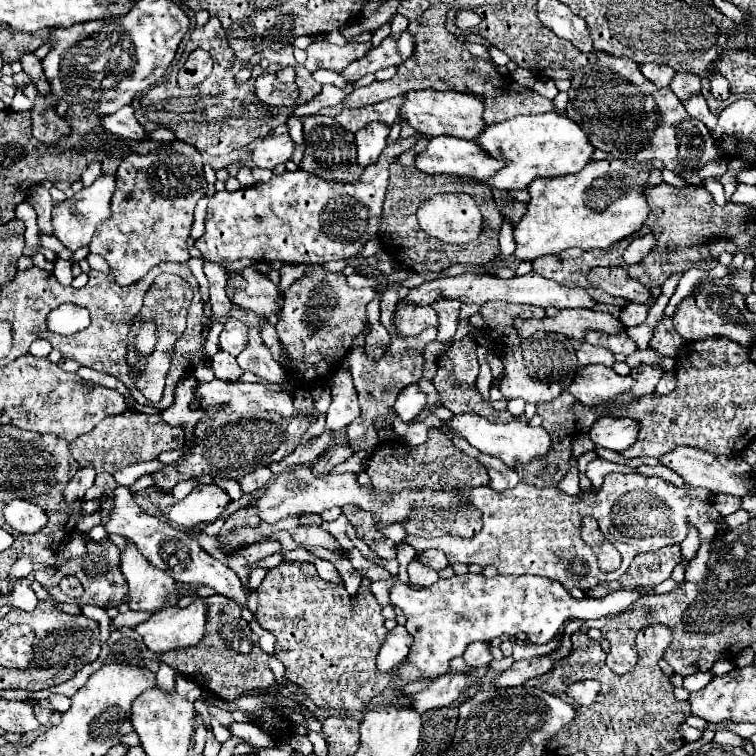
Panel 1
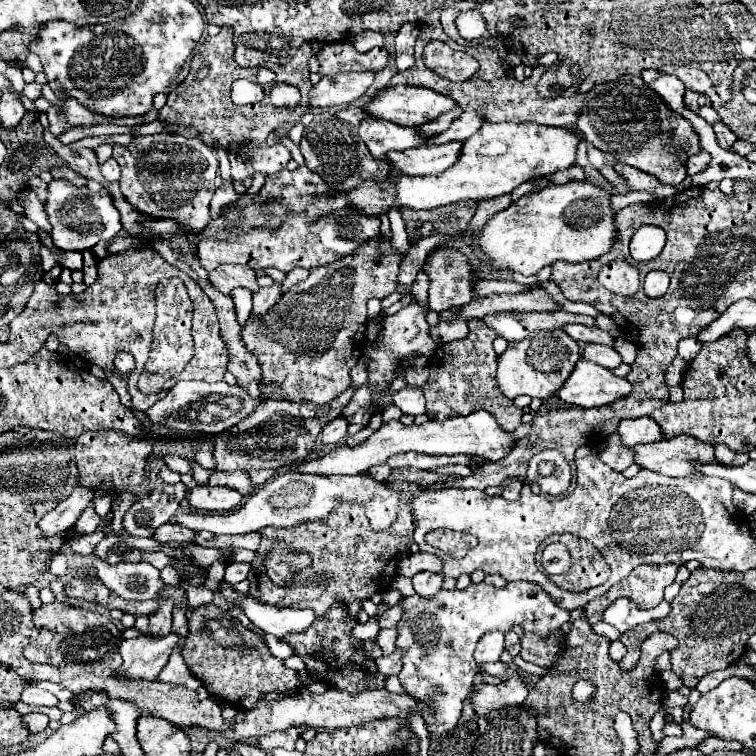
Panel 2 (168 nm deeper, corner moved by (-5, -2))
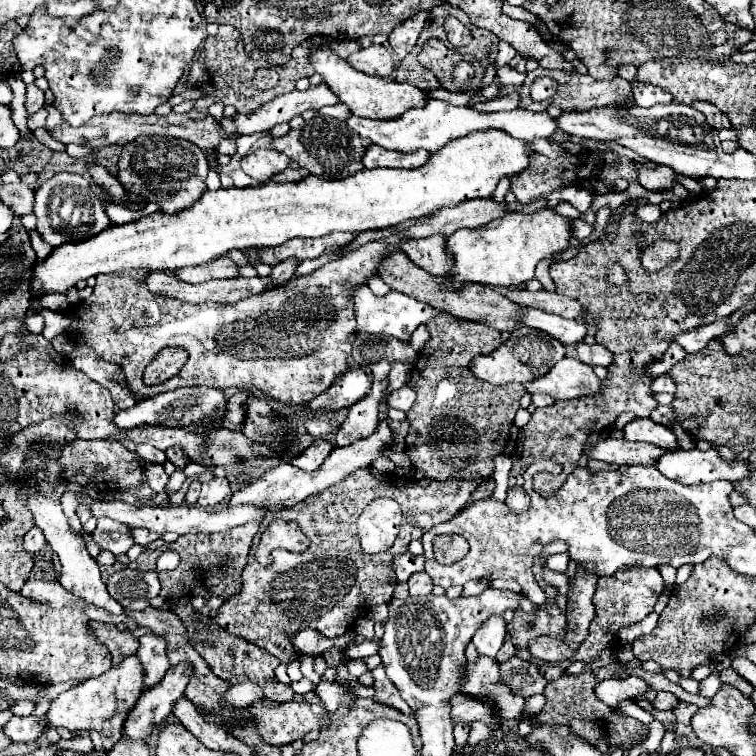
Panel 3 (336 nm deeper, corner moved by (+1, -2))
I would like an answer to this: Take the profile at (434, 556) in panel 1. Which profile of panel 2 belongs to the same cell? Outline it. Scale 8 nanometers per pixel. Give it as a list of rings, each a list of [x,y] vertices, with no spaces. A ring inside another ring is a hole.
[[[411,553],[405,559],[401,559],[397,567],[399,567],[399,575],[413,577],[419,571],[439,573],[441,571],[441,561],[431,553]]]

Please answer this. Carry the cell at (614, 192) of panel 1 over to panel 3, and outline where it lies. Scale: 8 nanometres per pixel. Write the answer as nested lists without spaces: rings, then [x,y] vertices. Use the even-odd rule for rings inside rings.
[[[541,207],[533,213],[511,211],[501,219],[493,219],[493,221],[485,223],[483,227],[455,231],[451,237],[447,237],[447,249],[455,257],[455,267],[451,271],[453,285],[447,285],[447,287],[459,289],[465,283],[481,283],[481,285],[489,285],[489,287],[517,287],[517,285],[533,279],[535,267],[539,261],[551,257],[557,251],[565,251],[569,247],[569,241],[573,239],[571,225],[573,225],[573,219],[563,217],[561,213],[557,213],[551,207]]]

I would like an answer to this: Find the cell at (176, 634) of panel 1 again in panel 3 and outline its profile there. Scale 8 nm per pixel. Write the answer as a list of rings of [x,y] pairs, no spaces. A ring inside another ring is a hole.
[[[129,655],[119,665],[113,665],[97,679],[87,679],[75,685],[73,689],[61,693],[57,699],[53,699],[47,711],[49,727],[65,727],[69,731],[95,729],[101,733],[103,745],[111,749],[115,741],[121,739],[121,727],[125,723],[125,715],[133,711],[139,695],[145,691],[143,681],[145,681],[145,669],[141,667],[141,661],[137,661],[137,655]]]

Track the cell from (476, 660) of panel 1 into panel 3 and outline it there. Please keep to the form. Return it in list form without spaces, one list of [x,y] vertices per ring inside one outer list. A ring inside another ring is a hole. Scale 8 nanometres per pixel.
[[[495,615],[495,617],[487,619],[477,629],[477,633],[473,635],[471,643],[475,645],[479,655],[485,655],[485,657],[493,659],[497,655],[499,647],[503,645],[503,639],[505,639],[505,621],[503,621],[503,617]]]

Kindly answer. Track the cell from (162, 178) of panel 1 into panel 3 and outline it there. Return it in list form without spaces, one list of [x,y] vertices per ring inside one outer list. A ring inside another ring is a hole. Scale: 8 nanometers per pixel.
[[[135,139],[127,143],[119,155],[117,179],[125,191],[145,199],[145,203],[159,205],[159,211],[177,213],[193,207],[205,193],[205,177],[209,161],[205,153],[187,139]]]

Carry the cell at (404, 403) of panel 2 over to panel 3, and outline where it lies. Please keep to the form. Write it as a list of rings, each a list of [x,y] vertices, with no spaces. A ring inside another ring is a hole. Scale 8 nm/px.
[[[407,385],[389,395],[389,407],[393,407],[393,409],[409,411],[413,407],[413,403],[415,403],[415,393]]]

